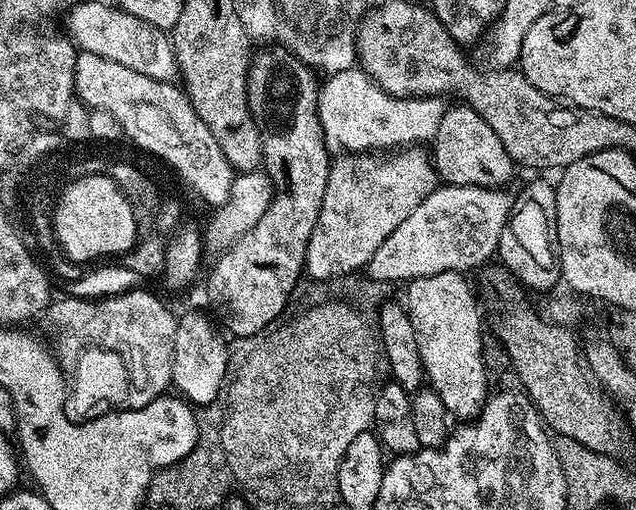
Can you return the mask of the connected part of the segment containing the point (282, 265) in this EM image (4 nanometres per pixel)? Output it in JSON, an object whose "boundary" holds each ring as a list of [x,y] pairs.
{"boundary":[[[263,48],[254,55],[247,77],[247,103],[249,112],[261,132],[262,169],[271,179],[273,197],[265,216],[241,236],[231,249],[214,259],[215,267],[207,278],[207,294],[220,310],[218,321],[239,338],[254,339],[257,332],[267,330],[280,314],[288,309],[287,297],[305,274],[309,236],[317,224],[321,212],[321,200],[325,200],[325,188],[329,184],[329,172],[333,161],[325,135],[319,123],[320,79],[316,71],[282,48]]]}

